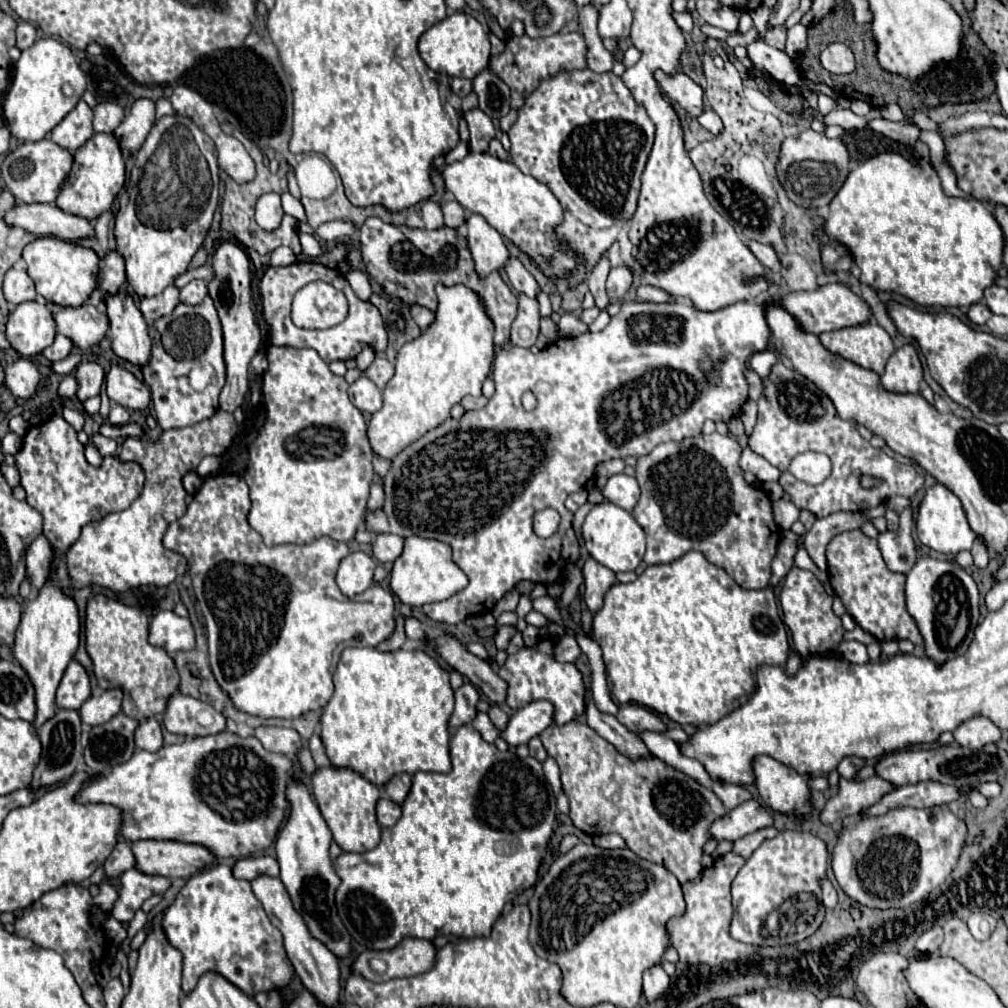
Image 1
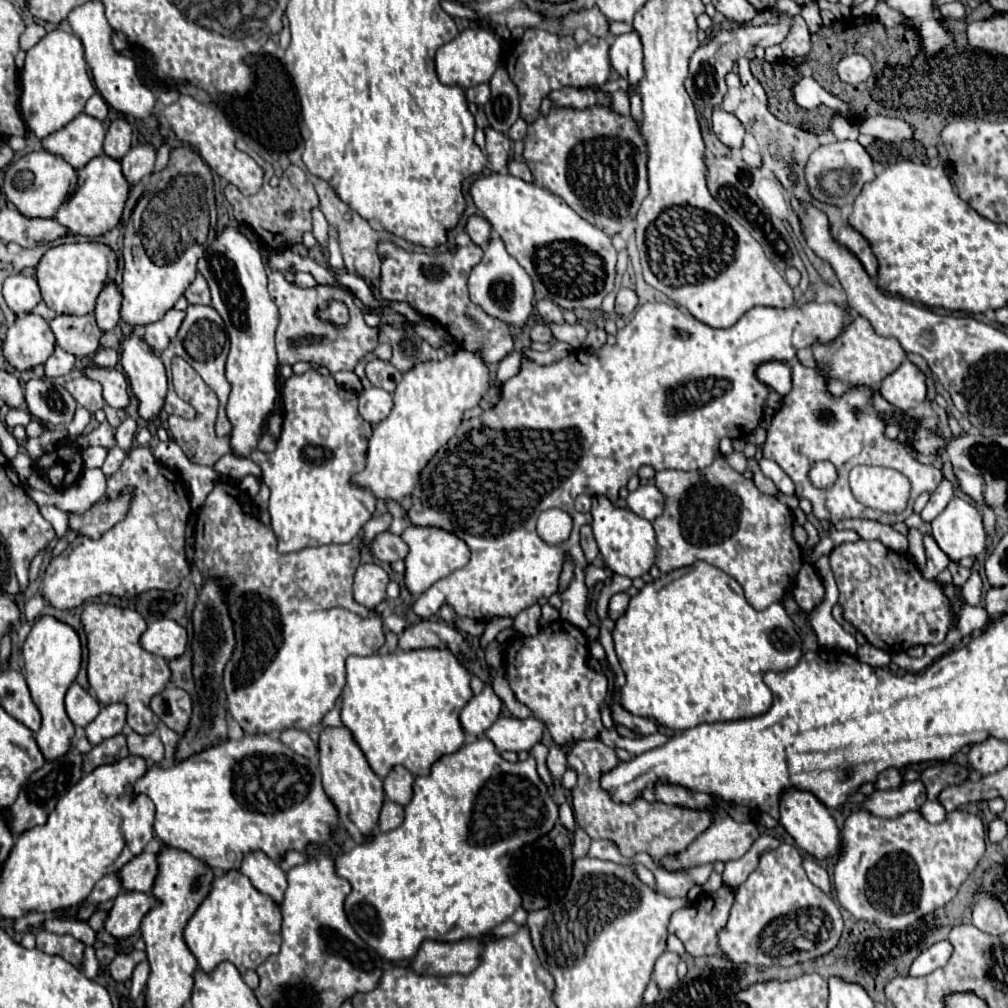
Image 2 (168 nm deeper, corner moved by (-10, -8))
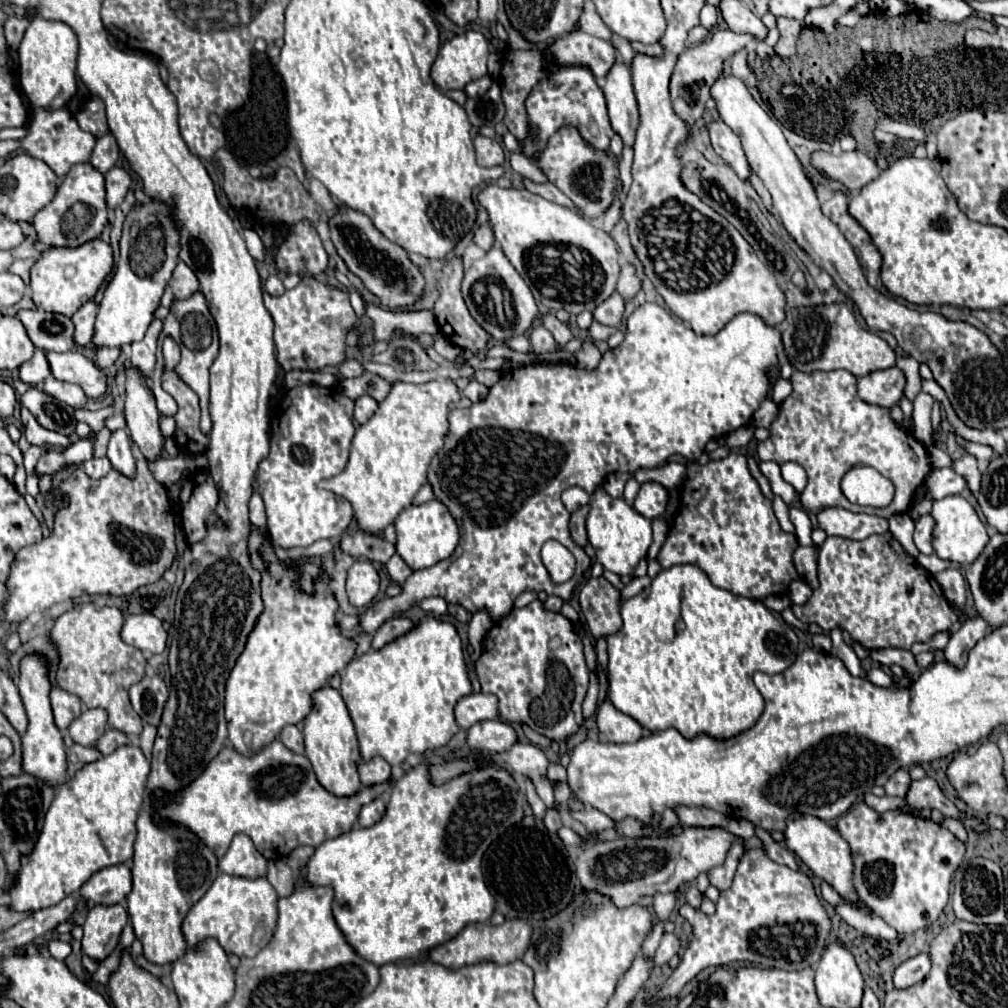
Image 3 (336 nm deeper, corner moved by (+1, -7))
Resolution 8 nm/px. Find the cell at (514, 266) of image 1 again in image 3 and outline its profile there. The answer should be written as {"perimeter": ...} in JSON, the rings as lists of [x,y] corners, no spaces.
{"perimeter":[[[542,315],[542,325],[554,335],[554,339],[556,339],[556,343],[560,345],[560,347],[564,347],[574,335],[572,335],[572,331],[564,325],[564,323],[560,323],[554,315]]]}

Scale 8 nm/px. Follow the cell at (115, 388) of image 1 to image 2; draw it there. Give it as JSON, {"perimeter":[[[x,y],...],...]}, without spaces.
{"perimeter":[[[85,368],[85,376],[101,382],[103,386],[103,398],[111,408],[121,408],[125,410],[131,404],[129,396],[129,382],[123,372],[119,370],[107,370],[107,368]]]}

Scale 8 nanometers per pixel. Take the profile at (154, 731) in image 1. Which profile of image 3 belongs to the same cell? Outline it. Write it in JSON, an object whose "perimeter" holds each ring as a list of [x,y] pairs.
{"perimeter":[[[106,729],[104,731],[104,735],[94,743],[94,747],[102,753],[102,755],[110,755],[116,747],[120,747],[120,745],[126,745],[126,743],[130,743],[128,739],[126,739],[126,735],[122,735],[122,733],[118,733],[116,729]]]}

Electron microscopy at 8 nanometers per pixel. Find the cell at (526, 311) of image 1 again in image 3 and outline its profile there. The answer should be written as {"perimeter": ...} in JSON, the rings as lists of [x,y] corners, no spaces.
{"perimeter":[[[536,325],[532,329],[530,343],[532,343],[532,349],[536,353],[550,353],[550,351],[554,351],[558,347],[558,343],[552,337],[552,333],[546,327],[542,327],[542,325]]]}

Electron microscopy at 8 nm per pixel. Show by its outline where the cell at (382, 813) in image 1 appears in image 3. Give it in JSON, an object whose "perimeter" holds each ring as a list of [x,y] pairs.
{"perimeter":[[[376,799],[376,801],[368,803],[368,805],[364,805],[360,809],[360,815],[358,815],[360,827],[370,827],[370,825],[378,823],[382,819],[382,813],[384,811],[386,811],[386,803],[382,799]]]}

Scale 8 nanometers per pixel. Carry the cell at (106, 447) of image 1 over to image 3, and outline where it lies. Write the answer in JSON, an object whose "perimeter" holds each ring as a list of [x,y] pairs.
{"perimeter":[[[106,457],[84,461],[80,467],[82,467],[82,471],[84,471],[90,479],[102,479],[102,477],[106,477],[108,471],[112,469],[112,465],[110,465],[110,461],[108,461]]]}

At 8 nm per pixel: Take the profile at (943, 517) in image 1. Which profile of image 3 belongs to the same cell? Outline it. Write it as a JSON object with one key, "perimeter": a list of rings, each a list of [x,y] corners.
{"perimeter":[[[950,495],[950,497],[934,501],[932,517],[936,521],[932,545],[934,545],[934,551],[940,559],[954,561],[954,563],[960,563],[964,567],[970,565],[970,561],[978,559],[982,549],[986,547],[988,533],[986,533],[986,525],[980,521],[974,507],[962,495]]]}

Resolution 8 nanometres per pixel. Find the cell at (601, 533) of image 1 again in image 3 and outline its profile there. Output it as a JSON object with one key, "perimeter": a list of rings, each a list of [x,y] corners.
{"perimeter":[[[602,485],[590,495],[590,507],[592,509],[586,521],[586,529],[588,541],[596,549],[596,561],[602,563],[606,571],[612,571],[616,575],[630,575],[652,545],[652,521],[642,517],[622,497],[612,499]]]}

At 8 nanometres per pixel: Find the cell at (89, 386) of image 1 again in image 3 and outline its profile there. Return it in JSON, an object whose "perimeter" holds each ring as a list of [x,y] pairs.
{"perimeter":[[[52,375],[44,381],[42,391],[44,391],[46,395],[58,399],[58,401],[68,403],[70,407],[84,407],[86,401],[88,401],[88,397],[82,393],[82,389],[80,389],[78,385],[66,383],[66,381],[58,381],[58,379],[54,379]]]}

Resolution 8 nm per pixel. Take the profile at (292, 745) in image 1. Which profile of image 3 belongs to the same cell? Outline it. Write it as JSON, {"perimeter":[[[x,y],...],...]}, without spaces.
{"perimeter":[[[286,725],[280,733],[280,741],[294,753],[304,753],[304,737],[296,725]]]}

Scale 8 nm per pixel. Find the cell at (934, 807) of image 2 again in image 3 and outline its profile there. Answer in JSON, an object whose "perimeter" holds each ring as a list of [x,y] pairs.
{"perimeter":[[[944,819],[942,825],[944,825],[950,833],[954,833],[960,841],[968,843],[968,833],[966,833],[966,829],[964,829],[964,825],[962,825],[960,821],[956,821],[956,819]]]}

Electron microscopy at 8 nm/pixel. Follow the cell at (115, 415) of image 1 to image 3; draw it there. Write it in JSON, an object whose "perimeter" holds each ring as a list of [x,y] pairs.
{"perimeter":[[[124,429],[112,433],[106,457],[110,459],[112,467],[118,473],[122,473],[124,477],[134,477],[136,463],[134,463],[134,455],[132,455],[132,443],[130,443],[130,437]]]}

